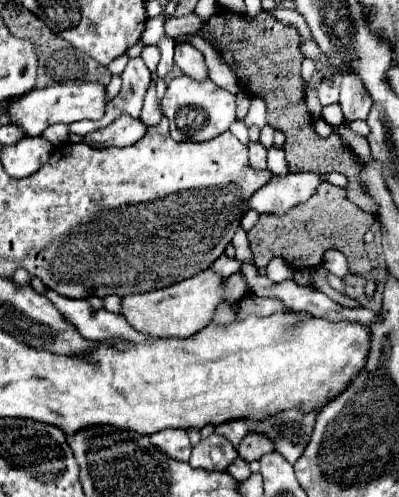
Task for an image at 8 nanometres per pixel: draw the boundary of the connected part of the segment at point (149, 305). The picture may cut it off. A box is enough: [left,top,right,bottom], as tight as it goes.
[123,268,225,338]

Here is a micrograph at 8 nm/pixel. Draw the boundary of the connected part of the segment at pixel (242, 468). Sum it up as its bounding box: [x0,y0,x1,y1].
[227,458,251,480]

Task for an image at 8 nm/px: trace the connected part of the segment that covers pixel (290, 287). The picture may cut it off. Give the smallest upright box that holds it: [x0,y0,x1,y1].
[241,264,377,326]

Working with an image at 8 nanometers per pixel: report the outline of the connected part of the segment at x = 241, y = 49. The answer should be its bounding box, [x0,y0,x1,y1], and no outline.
[205,12,377,214]

